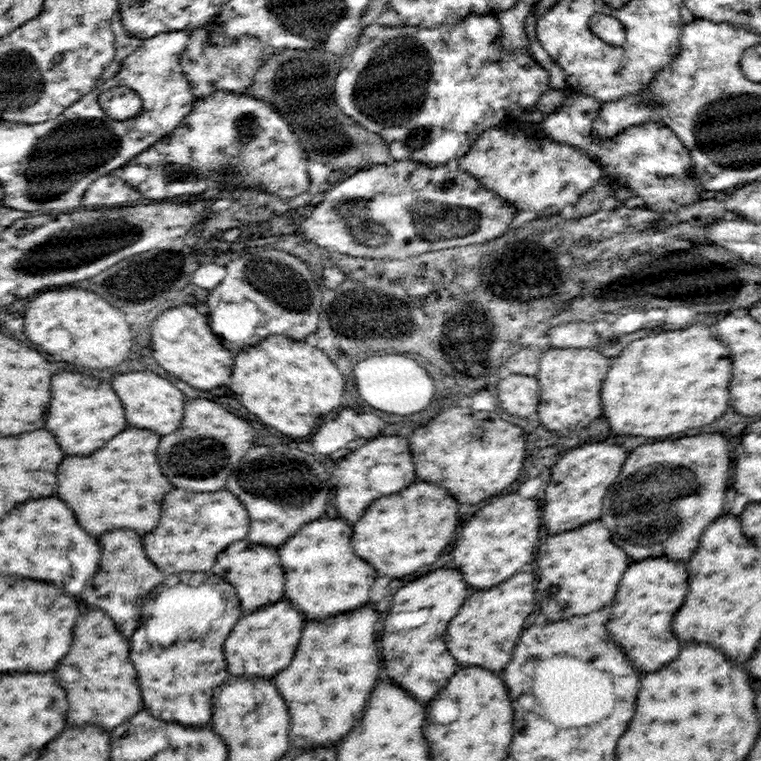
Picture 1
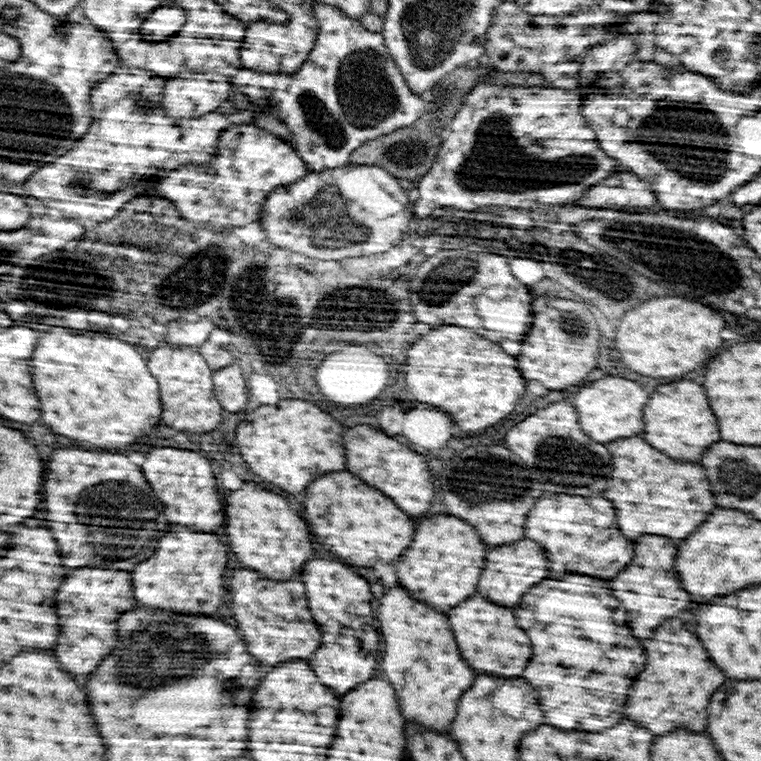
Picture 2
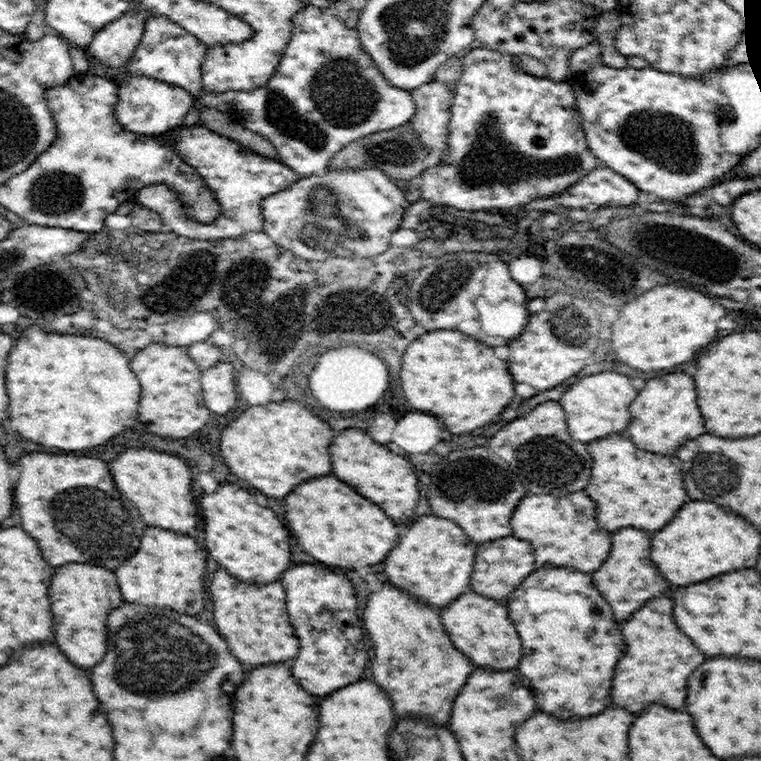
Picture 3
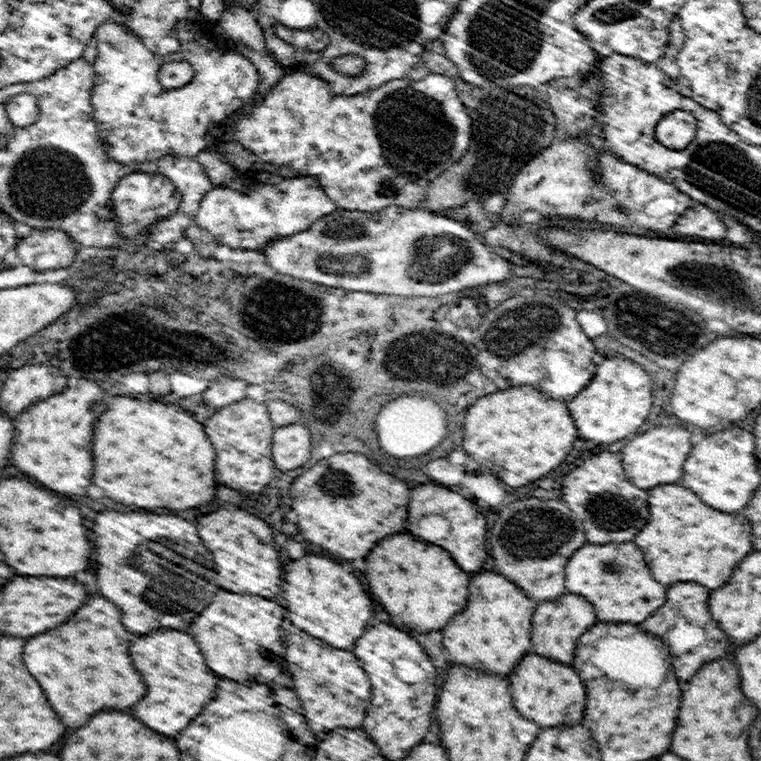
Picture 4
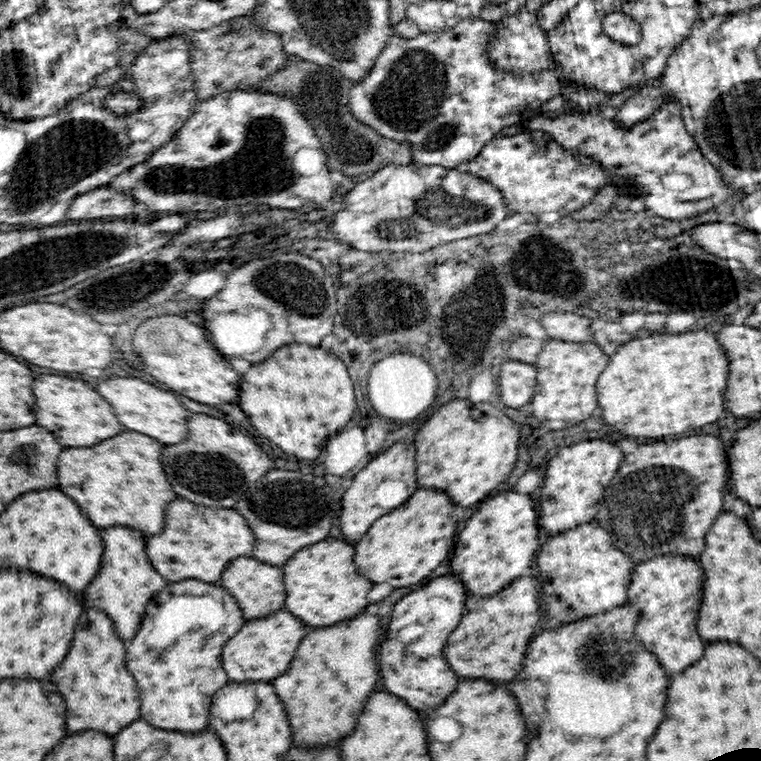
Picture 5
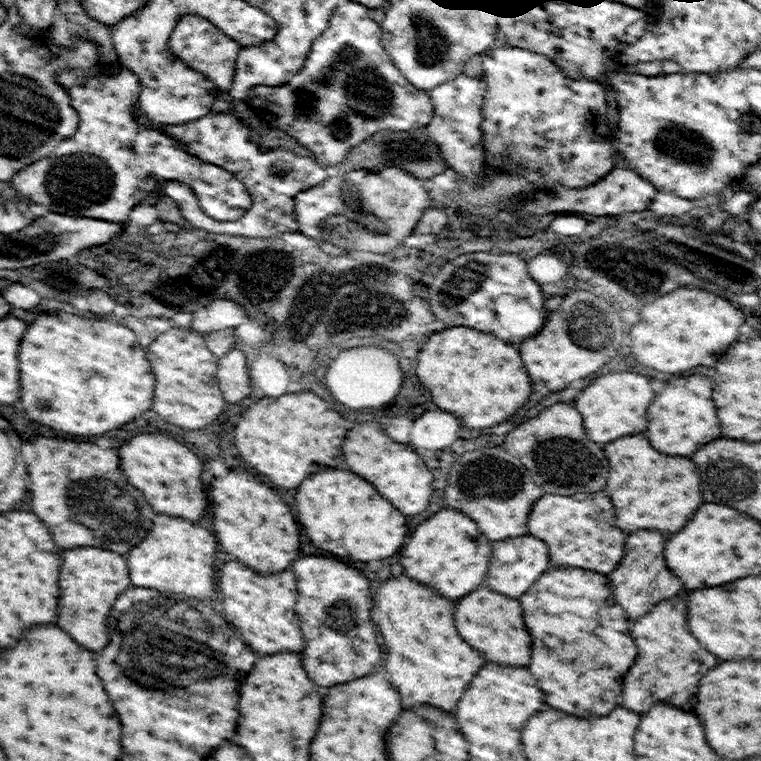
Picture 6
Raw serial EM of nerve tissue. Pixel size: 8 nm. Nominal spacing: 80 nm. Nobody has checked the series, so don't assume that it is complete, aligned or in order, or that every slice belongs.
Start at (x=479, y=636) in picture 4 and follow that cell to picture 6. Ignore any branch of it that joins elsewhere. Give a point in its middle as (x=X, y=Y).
(x=448, y=552)

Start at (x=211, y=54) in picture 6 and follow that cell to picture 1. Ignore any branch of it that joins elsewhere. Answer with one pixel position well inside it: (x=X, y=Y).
(x=652, y=22)

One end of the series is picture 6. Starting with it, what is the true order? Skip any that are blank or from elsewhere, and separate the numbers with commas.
6, 3, 2, 5, 1, 4

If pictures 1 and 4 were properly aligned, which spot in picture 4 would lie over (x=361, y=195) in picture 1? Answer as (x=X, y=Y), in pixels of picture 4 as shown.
(x=437, y=237)

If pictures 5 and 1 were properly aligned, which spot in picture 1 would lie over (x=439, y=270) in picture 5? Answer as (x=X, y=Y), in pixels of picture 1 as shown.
(x=425, y=284)

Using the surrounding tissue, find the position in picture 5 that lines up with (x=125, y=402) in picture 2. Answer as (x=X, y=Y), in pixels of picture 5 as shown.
(x=638, y=392)

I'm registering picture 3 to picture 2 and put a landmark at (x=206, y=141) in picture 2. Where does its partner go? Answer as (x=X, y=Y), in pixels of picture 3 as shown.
(x=174, y=150)

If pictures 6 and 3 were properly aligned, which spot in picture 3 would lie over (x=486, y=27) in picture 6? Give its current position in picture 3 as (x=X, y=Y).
(x=459, y=27)

